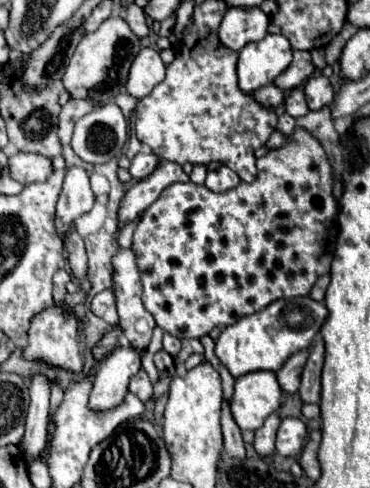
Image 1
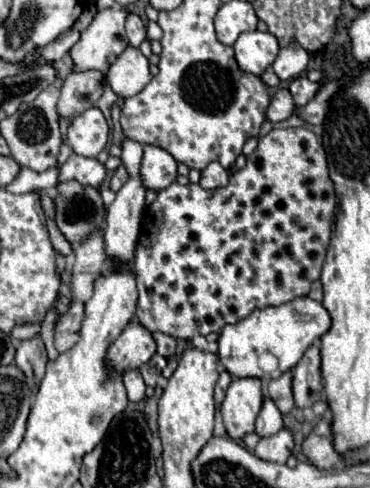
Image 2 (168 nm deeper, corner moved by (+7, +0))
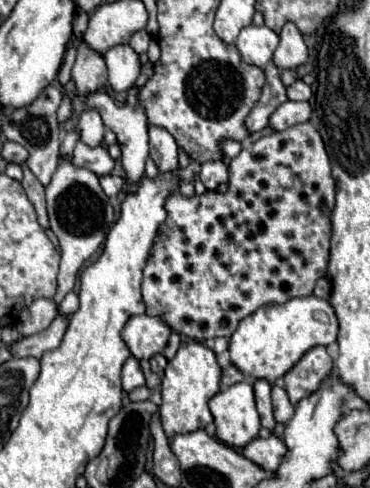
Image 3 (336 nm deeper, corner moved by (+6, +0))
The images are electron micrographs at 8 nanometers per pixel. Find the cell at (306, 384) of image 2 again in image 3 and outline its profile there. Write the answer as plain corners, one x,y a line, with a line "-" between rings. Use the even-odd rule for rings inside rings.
313,347
307,351
287,373
285,373
285,391
289,401
297,405
305,395
319,389
321,381
331,373
333,361
327,355
325,347

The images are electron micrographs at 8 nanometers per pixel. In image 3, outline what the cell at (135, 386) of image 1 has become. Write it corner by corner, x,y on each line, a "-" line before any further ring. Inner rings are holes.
133,355
125,361
123,365
123,373
121,373
121,381
123,381
123,389
125,391
133,391
141,385
145,385
145,375
143,375
143,369
139,365
137,359
133,359

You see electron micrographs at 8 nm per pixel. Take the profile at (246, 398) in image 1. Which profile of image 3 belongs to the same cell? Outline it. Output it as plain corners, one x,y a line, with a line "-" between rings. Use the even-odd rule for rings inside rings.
241,381
219,391
209,401
209,409
213,413
217,439
221,443
243,449
257,437
261,425
251,383

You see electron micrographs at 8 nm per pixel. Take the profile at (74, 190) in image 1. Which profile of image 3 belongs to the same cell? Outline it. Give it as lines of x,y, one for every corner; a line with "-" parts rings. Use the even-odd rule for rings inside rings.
77,141
77,147
73,151
73,163
77,167
87,167
91,169
93,173
97,173
99,177
101,175
109,175
113,171
113,165
115,161
111,159
109,151
103,147
103,145
97,145
97,147
89,147
81,141

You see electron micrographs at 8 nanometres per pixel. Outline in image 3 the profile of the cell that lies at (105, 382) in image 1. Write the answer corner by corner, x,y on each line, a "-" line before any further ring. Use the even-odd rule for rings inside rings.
135,315
123,327
123,341
127,343
133,357
151,359
161,353
171,335
171,327
161,317
151,315

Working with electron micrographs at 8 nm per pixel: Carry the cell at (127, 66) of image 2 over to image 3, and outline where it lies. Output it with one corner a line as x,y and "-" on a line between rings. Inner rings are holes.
115,45
105,53
109,83
115,91
127,91
139,77
139,55
129,45

